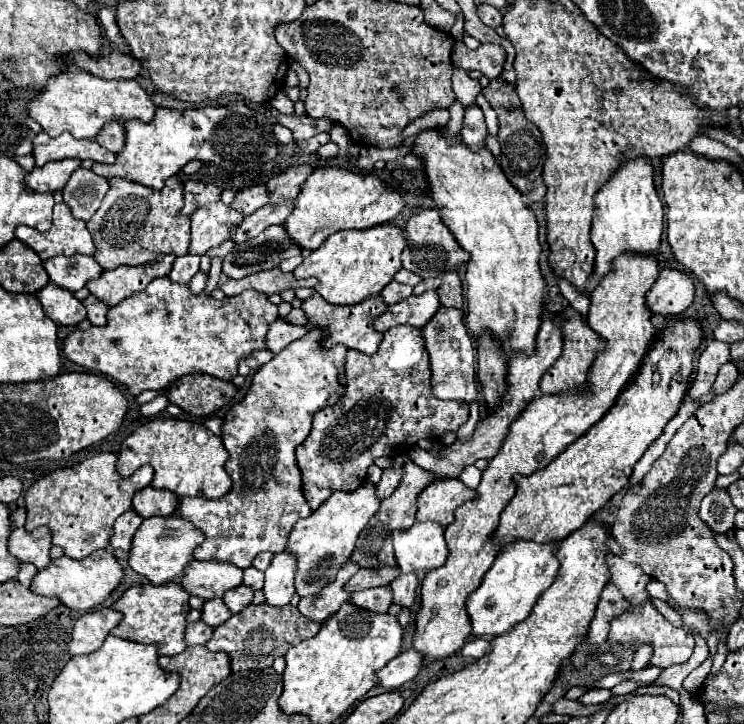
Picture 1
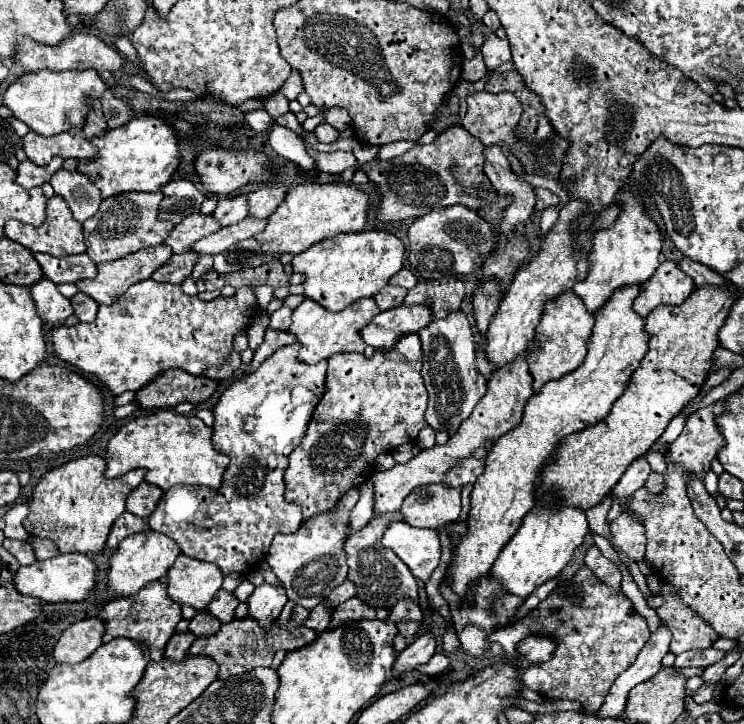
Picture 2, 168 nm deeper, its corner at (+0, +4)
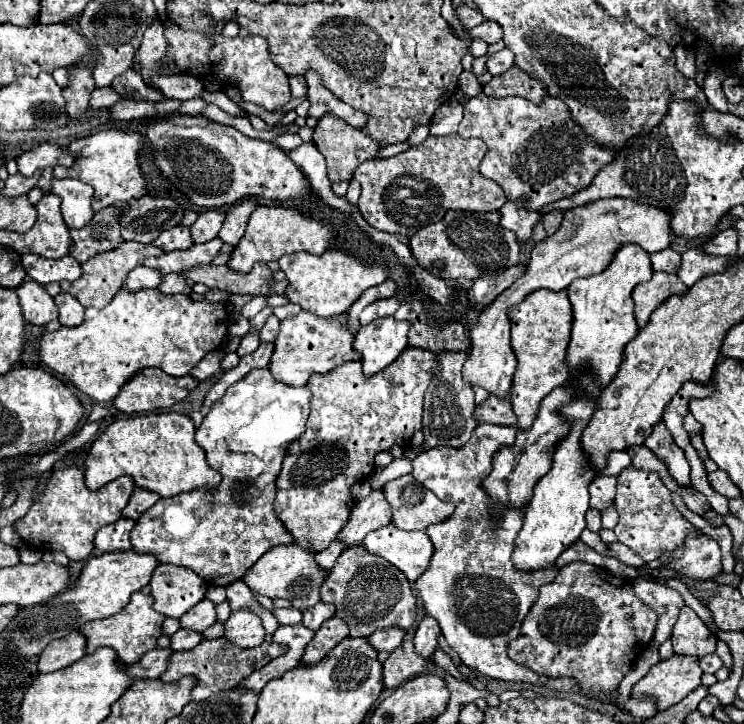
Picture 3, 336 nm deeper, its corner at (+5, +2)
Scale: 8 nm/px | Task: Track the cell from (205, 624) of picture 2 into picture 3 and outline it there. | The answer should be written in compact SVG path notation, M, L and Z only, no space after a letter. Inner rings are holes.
M177 630L171 636L171 650L191 650L201 642L201 634L199 632L189 632L189 630Z

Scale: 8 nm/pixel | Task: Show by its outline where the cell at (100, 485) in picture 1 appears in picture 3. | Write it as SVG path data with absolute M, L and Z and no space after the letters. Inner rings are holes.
M65 468L65 470L57 470L53 472L51 480L47 482L43 494L39 496L39 500L31 506L31 510L27 512L27 516L23 516L21 520L15 522L15 530L17 534L33 548L39 548L39 550L61 550L67 554L69 560L77 562L77 560L87 560L93 552L93 536L95 532L101 528L101 526L107 526L107 524L113 524L121 518L121 510L127 506L129 502L129 496L133 492L135 484L129 476L121 476L113 482L109 482L107 486L103 486L101 490L89 490L83 482L83 472L81 468Z

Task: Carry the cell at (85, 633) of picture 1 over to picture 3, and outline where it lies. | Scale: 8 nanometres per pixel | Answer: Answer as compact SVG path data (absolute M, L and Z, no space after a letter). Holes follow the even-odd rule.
M71 632L61 640L53 640L39 656L37 662L37 670L39 672L53 672L53 670L61 670L65 666L75 664L77 660L81 660L85 656L85 636L81 636L81 632Z

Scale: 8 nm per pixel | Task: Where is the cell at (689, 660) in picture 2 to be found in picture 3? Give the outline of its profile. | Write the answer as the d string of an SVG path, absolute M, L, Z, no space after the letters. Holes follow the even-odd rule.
M709 654L709 656L703 656L699 660L699 666L704 673L715 674L719 668L721 668L721 658L717 654Z

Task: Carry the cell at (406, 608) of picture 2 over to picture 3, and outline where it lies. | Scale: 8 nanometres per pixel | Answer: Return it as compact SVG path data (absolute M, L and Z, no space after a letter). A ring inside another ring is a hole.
M399 628L377 630L373 636L369 636L369 644L371 644L377 652L385 650L385 652L389 652L389 654L395 652L395 650L403 644L403 640L405 640L405 632L399 630Z

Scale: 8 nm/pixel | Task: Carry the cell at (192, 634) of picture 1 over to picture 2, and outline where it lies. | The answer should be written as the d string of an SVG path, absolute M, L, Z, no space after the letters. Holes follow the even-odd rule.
M178 632L174 634L174 638L170 638L170 642L166 644L166 658L170 660L182 660L186 656L186 652L190 650L192 642L194 642L194 634L190 632Z

